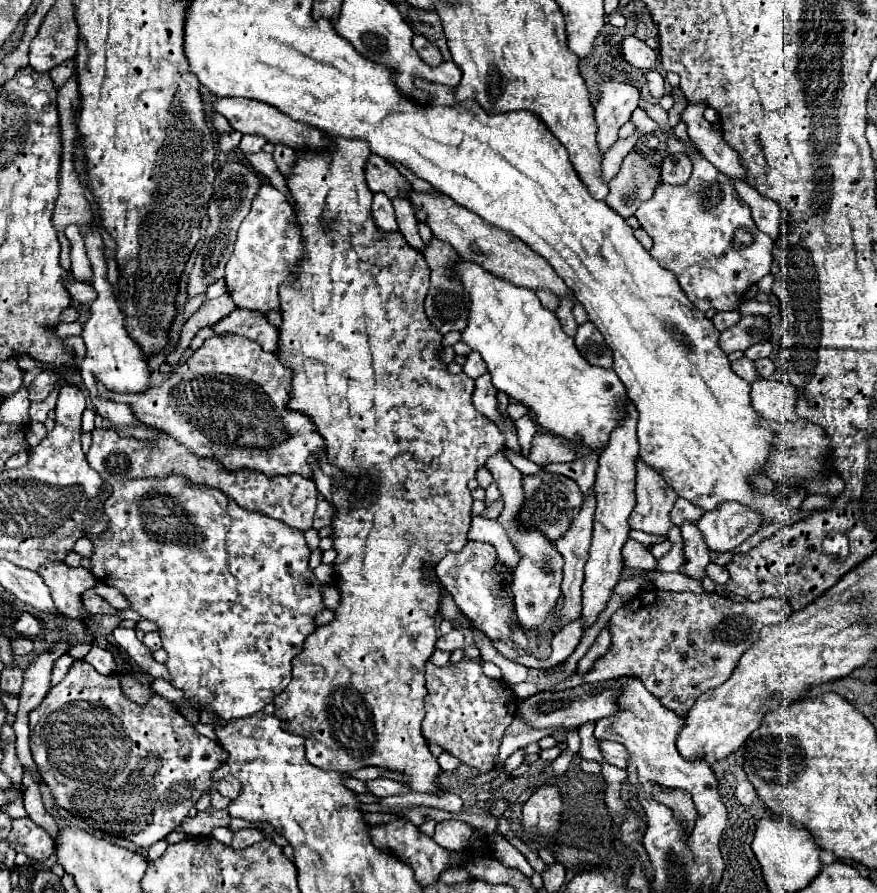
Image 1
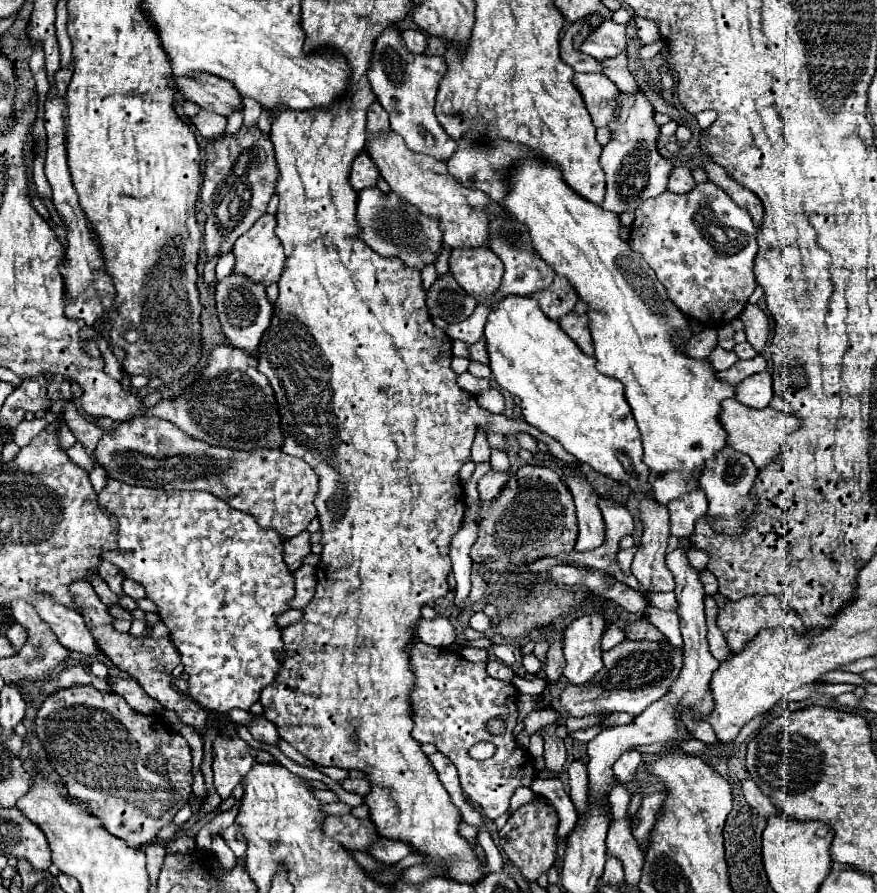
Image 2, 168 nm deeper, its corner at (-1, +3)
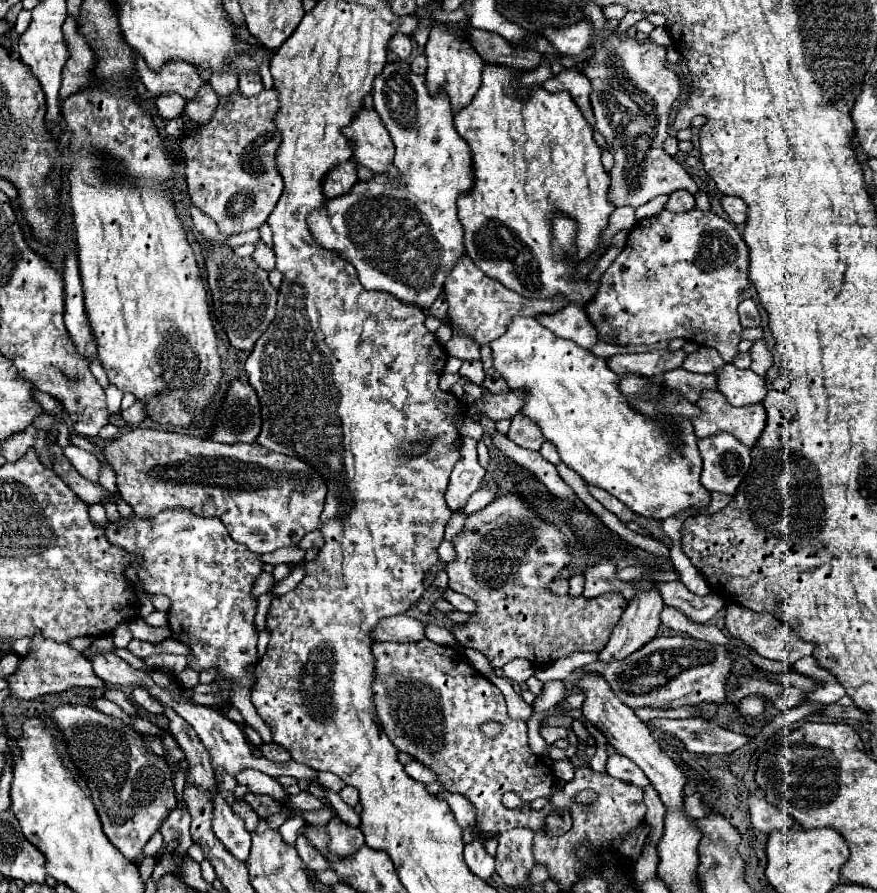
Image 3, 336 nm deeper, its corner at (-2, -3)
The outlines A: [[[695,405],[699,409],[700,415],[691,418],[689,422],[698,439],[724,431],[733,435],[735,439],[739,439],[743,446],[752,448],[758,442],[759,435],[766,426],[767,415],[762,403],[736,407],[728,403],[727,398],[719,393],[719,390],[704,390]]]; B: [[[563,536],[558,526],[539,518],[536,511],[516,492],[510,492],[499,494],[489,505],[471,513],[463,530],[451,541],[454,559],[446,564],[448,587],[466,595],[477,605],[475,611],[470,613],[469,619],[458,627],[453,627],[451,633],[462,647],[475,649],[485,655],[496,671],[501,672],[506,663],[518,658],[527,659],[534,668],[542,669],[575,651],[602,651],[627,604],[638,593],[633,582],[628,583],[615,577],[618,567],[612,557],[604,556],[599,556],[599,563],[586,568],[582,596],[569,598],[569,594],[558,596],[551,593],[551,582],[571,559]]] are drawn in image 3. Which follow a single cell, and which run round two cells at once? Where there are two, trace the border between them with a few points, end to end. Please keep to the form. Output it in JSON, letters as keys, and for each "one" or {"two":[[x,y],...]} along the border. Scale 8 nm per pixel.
{"A":"one","B":{"two":[[582,596],[592,599],[609,592],[617,592],[627,603]]}}

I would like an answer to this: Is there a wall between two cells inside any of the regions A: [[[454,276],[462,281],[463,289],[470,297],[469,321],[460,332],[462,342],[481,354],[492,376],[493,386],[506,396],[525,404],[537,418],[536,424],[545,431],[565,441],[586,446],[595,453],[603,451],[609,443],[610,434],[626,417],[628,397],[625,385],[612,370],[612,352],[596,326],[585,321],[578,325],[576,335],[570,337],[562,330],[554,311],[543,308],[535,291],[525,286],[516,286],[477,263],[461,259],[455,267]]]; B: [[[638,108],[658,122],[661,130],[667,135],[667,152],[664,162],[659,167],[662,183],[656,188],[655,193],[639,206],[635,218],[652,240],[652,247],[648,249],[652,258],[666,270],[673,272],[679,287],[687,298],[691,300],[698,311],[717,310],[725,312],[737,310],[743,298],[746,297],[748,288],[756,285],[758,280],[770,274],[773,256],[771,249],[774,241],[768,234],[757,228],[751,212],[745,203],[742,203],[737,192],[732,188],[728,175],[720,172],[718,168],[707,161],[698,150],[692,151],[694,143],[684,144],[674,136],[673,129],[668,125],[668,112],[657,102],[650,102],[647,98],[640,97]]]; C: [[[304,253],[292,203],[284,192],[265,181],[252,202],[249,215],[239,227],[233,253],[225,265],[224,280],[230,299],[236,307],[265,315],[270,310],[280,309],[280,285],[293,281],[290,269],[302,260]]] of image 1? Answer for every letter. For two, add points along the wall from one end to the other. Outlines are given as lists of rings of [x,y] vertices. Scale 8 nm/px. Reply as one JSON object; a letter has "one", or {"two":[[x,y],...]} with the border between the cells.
{"A":{"two":[[574,337],[573,341],[576,349],[590,363],[611,368]]},"B":{"two":[[668,155],[684,152],[691,161],[691,173],[688,180],[681,185],[662,183]]},"C":"one"}

